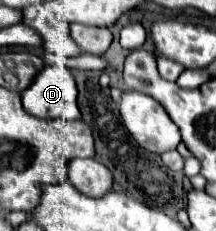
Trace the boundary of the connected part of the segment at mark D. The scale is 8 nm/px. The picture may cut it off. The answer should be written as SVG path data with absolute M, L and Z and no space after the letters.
M46 66L22 92L22 104L26 112L38 118L78 120L80 110L76 104L76 96L78 90L70 70Z

